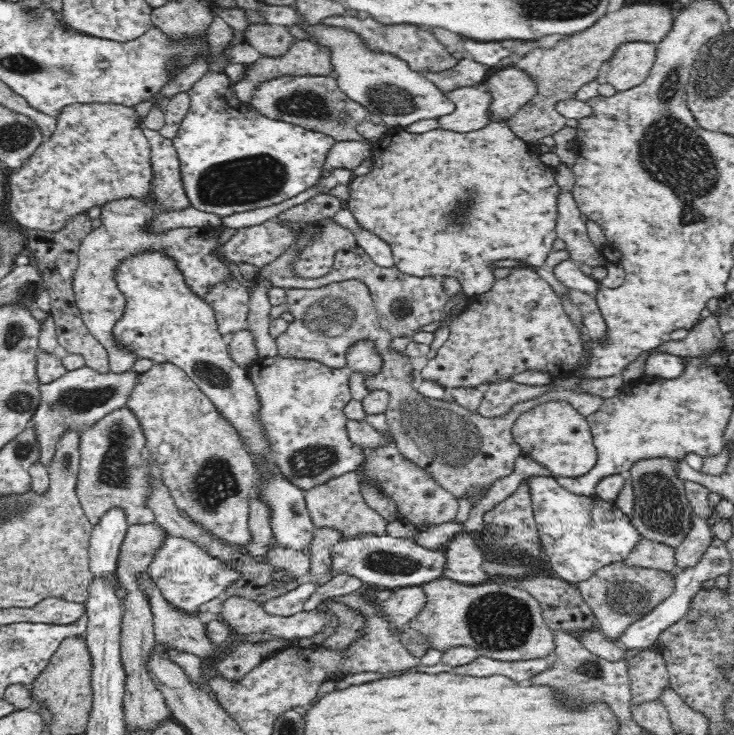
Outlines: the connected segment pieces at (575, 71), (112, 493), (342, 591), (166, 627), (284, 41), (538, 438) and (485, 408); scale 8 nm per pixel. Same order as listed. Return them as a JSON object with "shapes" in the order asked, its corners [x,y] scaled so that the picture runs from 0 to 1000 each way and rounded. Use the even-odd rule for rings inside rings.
{"shapes":[[[[871,1],[865,7],[851,7],[822,19],[807,35],[777,48],[771,54],[763,54],[752,65],[728,65],[714,79],[698,82],[704,93],[730,107],[733,128],[689,163],[692,171],[708,190],[721,196],[733,196],[741,185],[757,182],[768,174],[772,162],[756,148],[757,140],[782,133],[783,125],[794,114],[820,102],[819,90],[837,76],[845,61],[861,56],[895,61],[910,46],[918,29],[909,5]]],[[[163,555],[116,584],[108,593],[108,616],[104,673],[125,713],[158,687],[169,690],[183,713],[214,713],[213,701],[198,684],[206,663],[200,659],[199,634],[193,626],[202,623],[198,596],[188,570],[174,555]]],[[[471,780],[456,781],[447,795],[436,797],[425,807],[425,811],[414,820],[413,831],[422,833],[422,830],[429,830],[436,820],[441,820],[454,811],[473,810],[495,803],[499,797],[496,790],[480,782]]],[[[200,777],[187,778],[184,788],[189,795],[189,801],[200,811],[206,834],[208,835],[208,853],[211,872],[215,879],[223,879],[230,884],[259,888],[267,893],[289,893],[294,884],[294,876],[283,871],[279,849],[267,834],[253,833],[240,827],[240,824],[223,815],[221,804],[215,796],[202,784]]],[[[343,31],[331,44],[331,52],[351,71],[368,79],[387,76],[405,56],[392,34],[371,31]]],[[[747,544],[719,561],[711,561],[698,578],[696,592],[707,605],[708,619],[741,633],[756,652],[760,648],[793,648],[813,627],[813,610],[800,567],[771,544]]],[[[699,517],[669,521],[659,527],[658,544],[649,562],[657,567],[678,569],[695,561],[700,550],[737,537],[747,527],[748,524],[717,525]]]]}

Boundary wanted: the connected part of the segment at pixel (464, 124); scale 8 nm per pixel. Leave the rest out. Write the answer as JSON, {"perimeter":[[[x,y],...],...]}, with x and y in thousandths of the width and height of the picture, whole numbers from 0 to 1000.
{"perimeter":[[[643,117],[605,127],[621,143],[621,150],[597,161],[602,176],[625,181],[649,180],[677,165],[668,154],[670,129],[666,125],[654,125]]]}

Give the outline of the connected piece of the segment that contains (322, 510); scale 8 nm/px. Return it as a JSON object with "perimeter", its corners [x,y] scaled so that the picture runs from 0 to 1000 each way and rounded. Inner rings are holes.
{"perimeter":[[[482,641],[451,650],[443,659],[421,664],[414,669],[414,676],[417,676],[416,684],[431,720],[451,718],[471,733],[499,727],[510,729],[527,727],[526,716],[530,710],[499,684],[490,667],[486,644]]]}

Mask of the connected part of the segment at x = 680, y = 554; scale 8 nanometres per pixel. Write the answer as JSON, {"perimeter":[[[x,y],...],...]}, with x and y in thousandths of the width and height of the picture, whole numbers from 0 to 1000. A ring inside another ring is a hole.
{"perimeter":[[[944,702],[943,718],[926,744],[921,744],[920,769],[924,777],[937,776],[954,767],[954,762],[966,751],[975,731],[969,716],[955,705]]]}

